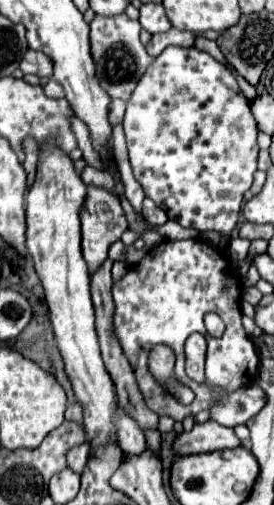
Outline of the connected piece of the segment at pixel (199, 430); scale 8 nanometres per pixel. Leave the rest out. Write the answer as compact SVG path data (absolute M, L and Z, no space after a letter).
M206 421L200 425L194 425L192 431L184 431L174 441L174 451L180 455L196 455L206 451L220 451L220 449L234 449L240 447L242 441L234 433L234 429L228 429L216 421Z

